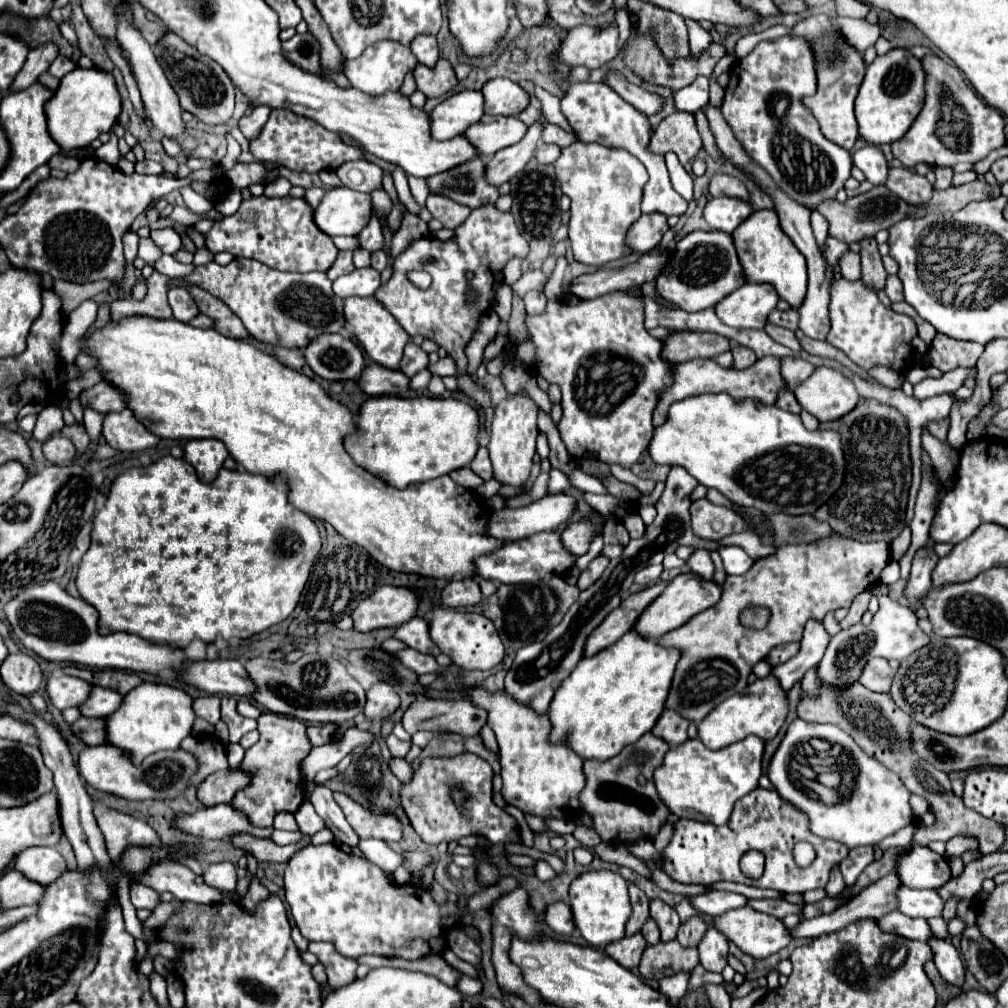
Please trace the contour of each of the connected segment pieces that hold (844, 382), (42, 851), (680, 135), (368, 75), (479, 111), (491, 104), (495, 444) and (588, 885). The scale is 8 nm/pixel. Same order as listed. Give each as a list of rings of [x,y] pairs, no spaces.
[[[819,367],[805,383],[795,387],[793,393],[799,405],[815,415],[819,423],[845,417],[859,403],[851,379],[829,367]]]
[[[29,847],[17,855],[15,869],[23,871],[33,881],[53,883],[67,871],[65,857],[53,847]]]
[[[677,111],[665,117],[665,121],[659,123],[649,141],[649,151],[661,155],[673,151],[677,153],[681,165],[695,159],[699,149],[701,137],[697,133],[697,127],[693,125],[693,113],[689,111]]]
[[[377,41],[369,45],[357,59],[345,59],[343,75],[351,81],[351,87],[369,93],[369,95],[383,95],[385,91],[399,91],[407,71],[417,65],[417,57],[411,53],[409,47],[397,41]]]
[[[461,91],[445,101],[441,101],[429,115],[431,119],[431,137],[453,139],[461,135],[469,125],[479,121],[483,115],[483,97],[481,91]]]
[[[491,79],[483,85],[481,91],[485,97],[487,115],[517,115],[529,103],[527,93],[511,79]]]
[[[511,393],[495,407],[495,417],[491,425],[491,441],[489,441],[489,455],[495,471],[495,479],[507,485],[523,485],[529,477],[533,455],[535,455],[535,441],[539,435],[537,427],[537,413],[539,405],[527,393]]]
[[[585,871],[569,887],[569,905],[573,911],[573,919],[583,939],[593,947],[605,947],[625,935],[625,923],[631,915],[627,881],[613,871]]]

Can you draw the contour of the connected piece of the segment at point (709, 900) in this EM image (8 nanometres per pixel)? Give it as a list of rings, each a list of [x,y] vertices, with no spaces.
[[[709,891],[697,897],[691,897],[691,903],[697,907],[697,911],[709,913],[709,915],[723,915],[731,909],[739,909],[747,905],[747,897],[739,893],[729,893],[729,891]]]

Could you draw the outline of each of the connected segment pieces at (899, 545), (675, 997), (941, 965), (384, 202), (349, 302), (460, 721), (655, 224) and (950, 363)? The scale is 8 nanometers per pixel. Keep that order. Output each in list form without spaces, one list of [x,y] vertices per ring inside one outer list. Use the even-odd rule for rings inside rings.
[[[905,527],[905,529],[901,531],[901,535],[891,543],[891,555],[893,555],[895,561],[899,561],[901,555],[909,549],[909,543],[911,543],[911,529]]]
[[[679,971],[679,973],[671,975],[671,977],[661,979],[659,989],[661,989],[663,993],[667,993],[667,995],[671,997],[671,1001],[675,1001],[675,1003],[677,1003],[677,1001],[687,993],[689,977],[691,977],[691,973],[689,973],[689,971]]]
[[[937,939],[937,941],[929,941],[933,953],[935,953],[935,967],[941,973],[941,977],[951,983],[961,987],[963,979],[965,979],[965,967],[961,961],[959,951],[945,939]]]
[[[373,191],[371,197],[373,197],[373,207],[375,207],[377,219],[379,219],[379,221],[385,219],[385,217],[391,213],[391,209],[393,209],[393,203],[391,203],[389,195],[387,195],[385,191]]]
[[[347,297],[345,299],[345,319],[353,329],[353,335],[361,349],[373,359],[375,363],[397,369],[403,357],[403,349],[409,343],[409,333],[395,321],[395,317],[387,311],[387,307],[375,297]]]
[[[417,694],[414,701],[403,713],[401,725],[409,735],[415,731],[447,731],[447,733],[459,733],[459,735],[477,735],[479,729],[487,723],[487,711],[473,705],[469,699],[441,699],[430,698],[425,694]]]
[[[643,213],[629,229],[629,245],[633,245],[633,251],[647,253],[661,241],[661,237],[667,229],[669,229],[667,215]]]
[[[937,333],[933,341],[933,349],[929,351],[929,359],[933,367],[945,373],[957,367],[973,367],[981,353],[983,353],[983,345],[977,345],[975,341],[959,341]]]

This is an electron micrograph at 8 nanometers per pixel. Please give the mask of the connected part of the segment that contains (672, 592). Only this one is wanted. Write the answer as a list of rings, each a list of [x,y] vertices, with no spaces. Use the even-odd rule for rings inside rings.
[[[681,573],[681,575],[673,577],[667,583],[665,591],[645,607],[645,611],[639,615],[639,619],[635,621],[631,631],[639,633],[645,639],[653,639],[653,637],[659,639],[661,635],[685,625],[693,615],[701,613],[703,609],[709,609],[709,605],[717,603],[719,597],[721,597],[721,587],[715,585],[713,581],[705,581],[695,573]]]

